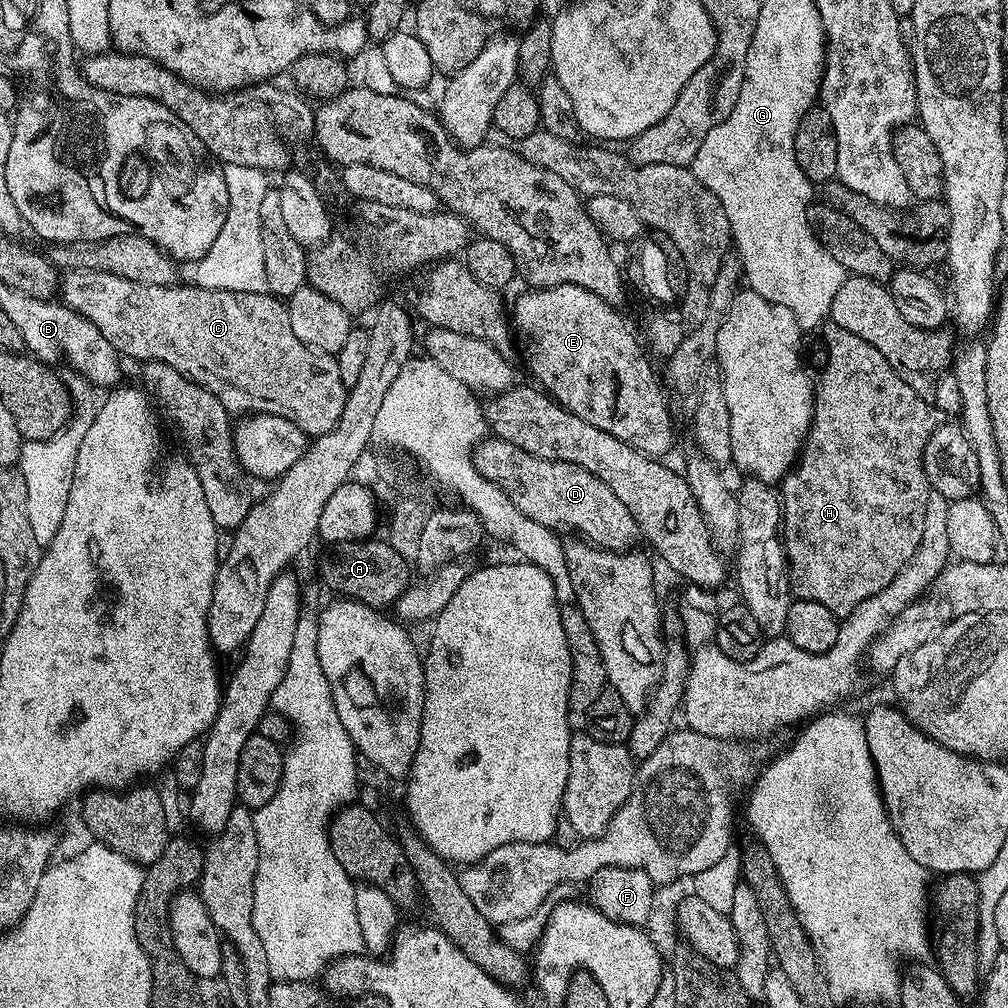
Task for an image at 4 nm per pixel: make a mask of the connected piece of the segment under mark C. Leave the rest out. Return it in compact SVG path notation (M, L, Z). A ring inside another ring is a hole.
M73 268L63 273L58 284L58 292L66 307L73 308L75 312L82 314L90 322L94 322L94 326L98 326L98 330L102 332L102 338L106 338L106 342L110 342L110 346L114 346L121 357L129 356L132 360L140 360L139 362L157 360L160 364L174 366L174 370L183 372L195 384L200 384L206 390L214 393L218 398L218 402L222 402L222 406L230 414L240 412L239 414L264 413L266 415L281 415L282 418L294 422L309 438L321 436L336 428L336 424L340 420L340 411L344 409L344 397L346 395L342 374L338 374L338 362L335 355L327 352L317 352L314 348L308 348L298 338L298 334L294 334L294 329L290 326L288 305L283 299L277 298L268 292L231 292L230 290L214 290L213 288L201 288L189 284L177 282L166 286L152 286L142 282L130 282L130 278L118 278L118 274L110 274L102 270Z

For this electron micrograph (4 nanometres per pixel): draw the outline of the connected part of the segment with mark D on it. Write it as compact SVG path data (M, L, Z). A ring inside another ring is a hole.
M495 438L481 440L472 451L472 461L480 476L497 484L528 520L542 522L542 526L553 530L565 528L565 533L575 534L605 552L635 549L636 540L641 539L636 520L630 510L622 506L614 490L582 466L534 458L534 454L526 454L526 450L518 450L518 446L510 446L510 442Z

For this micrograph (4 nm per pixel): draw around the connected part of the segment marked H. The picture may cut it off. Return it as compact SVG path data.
M833 327L828 336L828 361L820 372L820 380L814 384L814 403L812 405L812 429L804 439L804 446L800 449L798 463L792 471L784 477L778 491L782 497L782 539L784 554L788 557L788 583L790 591L798 600L822 602L826 610L830 610L838 618L851 614L866 598L874 598L900 573L904 567L912 563L917 552L921 551L924 543L924 529L930 523L928 510L928 479L924 469L924 447L934 434L934 430L942 422L942 414L927 399L924 400L907 384L901 373L894 371L890 362L878 354L870 342L858 338L858 334L850 334L846 330Z

